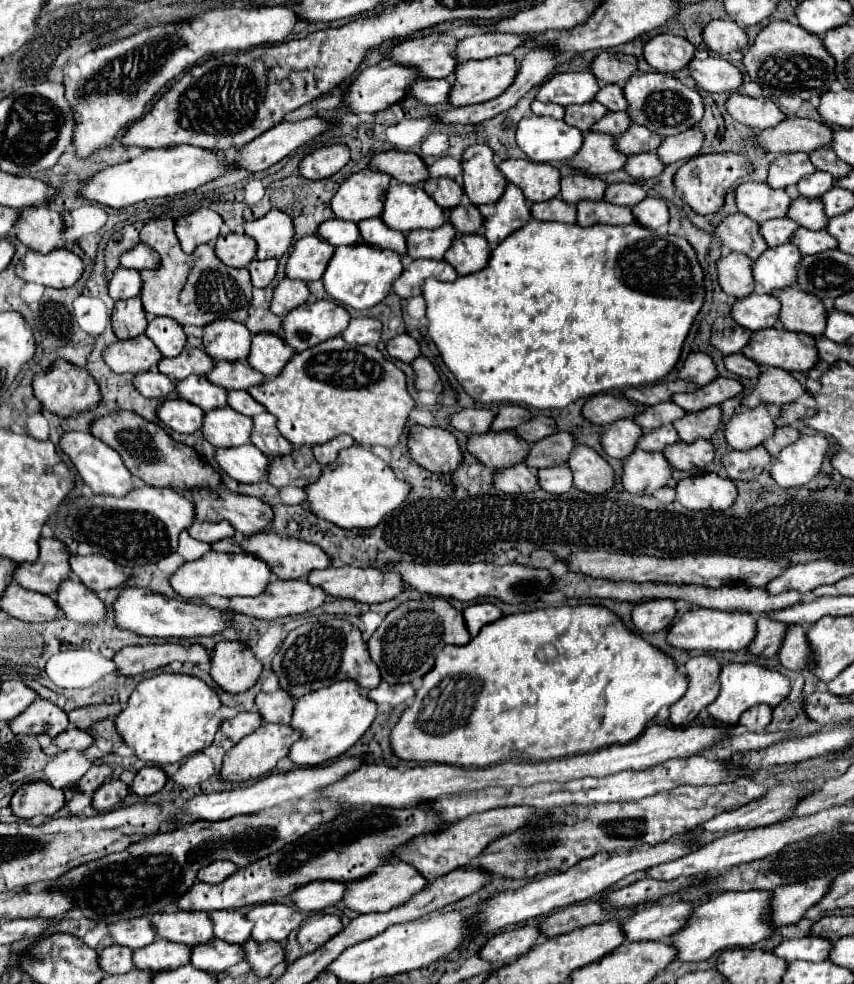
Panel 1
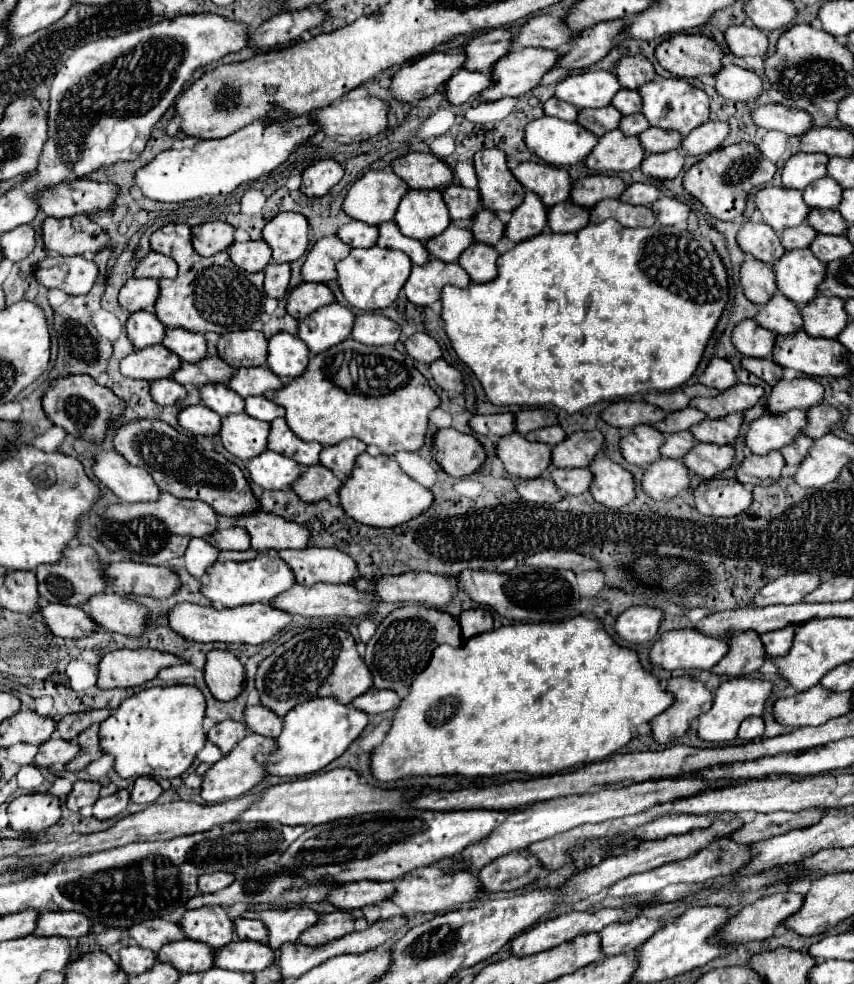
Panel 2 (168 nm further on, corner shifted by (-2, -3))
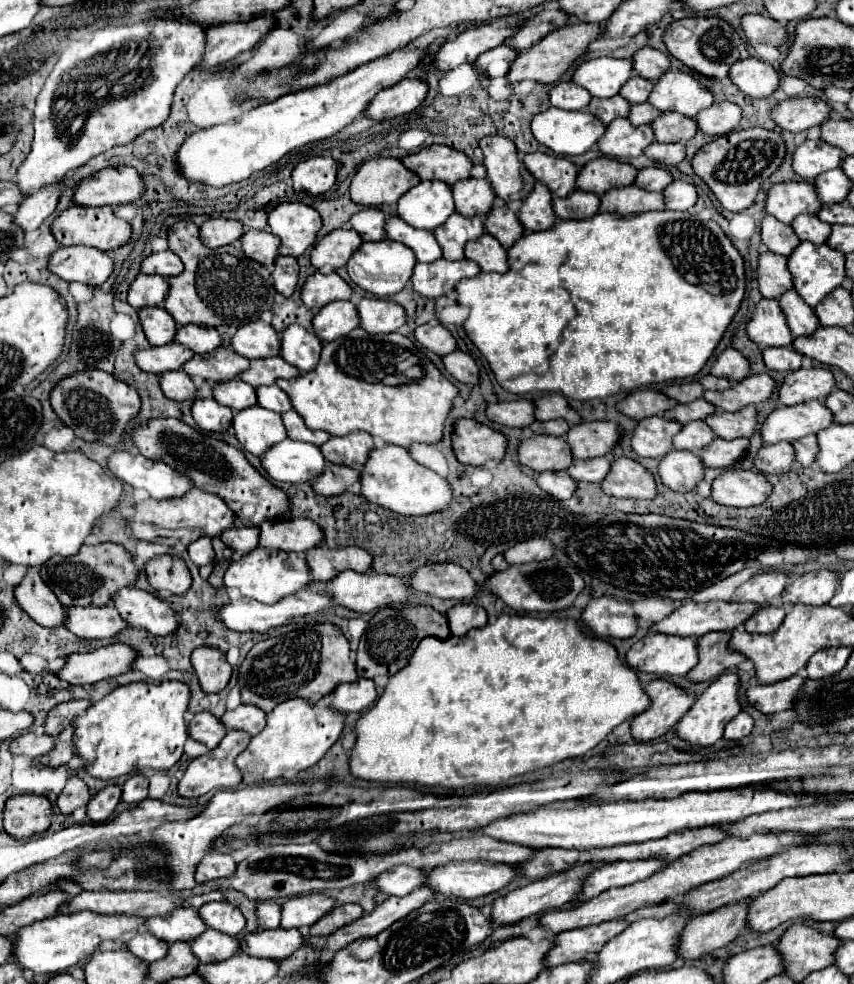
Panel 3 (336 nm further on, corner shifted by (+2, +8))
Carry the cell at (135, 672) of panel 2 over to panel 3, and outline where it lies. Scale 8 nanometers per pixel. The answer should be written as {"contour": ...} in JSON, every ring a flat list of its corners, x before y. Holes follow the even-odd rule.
{"contour":[[108,644,94,652,68,656,58,678,68,684,94,684,130,672,130,664,134,664,138,656,140,654,128,644]]}

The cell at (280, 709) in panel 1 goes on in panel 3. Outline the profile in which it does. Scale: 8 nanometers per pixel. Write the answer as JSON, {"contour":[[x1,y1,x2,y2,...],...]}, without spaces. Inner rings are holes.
{"contour":[[240,704,236,710,228,710,222,716,226,728,232,730,246,730,250,736,256,736,266,726,266,712,254,708,252,704]]}

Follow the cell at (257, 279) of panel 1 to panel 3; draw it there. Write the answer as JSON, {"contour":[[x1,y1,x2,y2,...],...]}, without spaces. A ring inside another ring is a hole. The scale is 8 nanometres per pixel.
{"contour":[[278,256,276,262,274,262,272,278,274,278,274,288,280,294,290,296,296,288,296,282,298,282,298,262,296,262,296,258]]}

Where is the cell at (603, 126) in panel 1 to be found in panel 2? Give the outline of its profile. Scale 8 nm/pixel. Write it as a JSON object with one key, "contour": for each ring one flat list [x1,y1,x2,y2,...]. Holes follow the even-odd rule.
{"contour":[[634,113,634,115,628,115,622,119,620,123,620,131,624,135,640,135,642,131,646,131,650,127,648,119,642,115,642,113]]}

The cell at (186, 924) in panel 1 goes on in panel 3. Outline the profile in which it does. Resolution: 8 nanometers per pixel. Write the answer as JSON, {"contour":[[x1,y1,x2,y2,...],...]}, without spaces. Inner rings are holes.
{"contour":[[206,902,198,908,198,914,202,916,202,922,208,928,220,930,230,936,238,936,244,932,246,920,242,912,230,902]]}

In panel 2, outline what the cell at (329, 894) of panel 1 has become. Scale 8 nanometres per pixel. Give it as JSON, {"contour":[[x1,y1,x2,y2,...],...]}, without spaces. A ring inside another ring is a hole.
{"contour":[[354,881,334,887,334,895,326,899,338,909,360,909,364,905,378,905,394,895,392,881]]}

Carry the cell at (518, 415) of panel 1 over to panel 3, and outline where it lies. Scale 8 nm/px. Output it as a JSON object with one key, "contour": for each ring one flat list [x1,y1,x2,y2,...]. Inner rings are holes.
{"contour":[[546,394,546,396,538,398,538,400,534,400,534,406,536,406,534,416,540,422,542,420,556,420,556,418,566,420,568,424,582,422,580,416,576,414,576,410,572,410,568,406,568,400,564,396,560,396,560,394]]}

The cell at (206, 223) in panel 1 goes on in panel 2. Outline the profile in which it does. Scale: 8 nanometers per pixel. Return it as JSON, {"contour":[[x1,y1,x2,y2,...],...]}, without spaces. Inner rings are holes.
{"contour":[[208,221,192,229,194,249,202,257,212,257,234,243,234,227,226,221]]}

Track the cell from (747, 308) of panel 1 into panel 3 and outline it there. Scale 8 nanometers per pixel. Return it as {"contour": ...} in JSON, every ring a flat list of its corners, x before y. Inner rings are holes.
{"contour":[[788,290,782,298,778,298,778,302,782,304,782,312,786,312,786,324,794,332,794,338,808,336,820,326,814,310,806,306,806,302,794,290]]}

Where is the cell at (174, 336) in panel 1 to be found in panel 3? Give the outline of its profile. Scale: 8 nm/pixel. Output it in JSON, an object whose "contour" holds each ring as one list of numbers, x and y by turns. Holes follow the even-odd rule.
{"contour":[[198,324,180,326,174,340,196,354,208,354,220,346,220,334,216,332,216,328,198,326]]}

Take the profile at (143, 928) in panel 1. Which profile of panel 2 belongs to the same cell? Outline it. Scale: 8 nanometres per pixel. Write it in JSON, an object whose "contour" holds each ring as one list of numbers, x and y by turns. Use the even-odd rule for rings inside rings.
{"contour":[[146,919,130,929,132,941,136,941,140,947,160,951,166,943,186,939,184,931,180,929,178,923,164,921,164,919]]}

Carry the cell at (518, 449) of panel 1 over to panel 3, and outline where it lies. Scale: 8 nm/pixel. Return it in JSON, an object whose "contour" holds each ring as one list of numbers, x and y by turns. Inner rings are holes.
{"contour":[[532,436,520,440,518,460,522,466,534,472,566,470,572,464,572,452,564,438]]}

